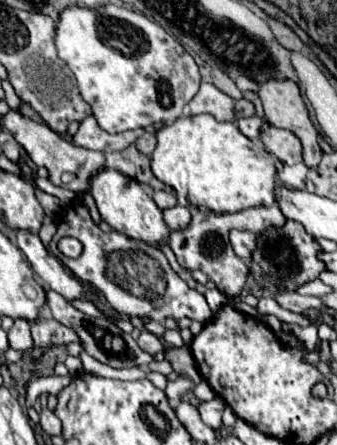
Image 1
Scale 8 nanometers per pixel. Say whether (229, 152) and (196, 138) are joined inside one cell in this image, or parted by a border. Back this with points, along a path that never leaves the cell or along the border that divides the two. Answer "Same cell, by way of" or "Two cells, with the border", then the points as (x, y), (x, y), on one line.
Same cell, by way of (205, 131)

